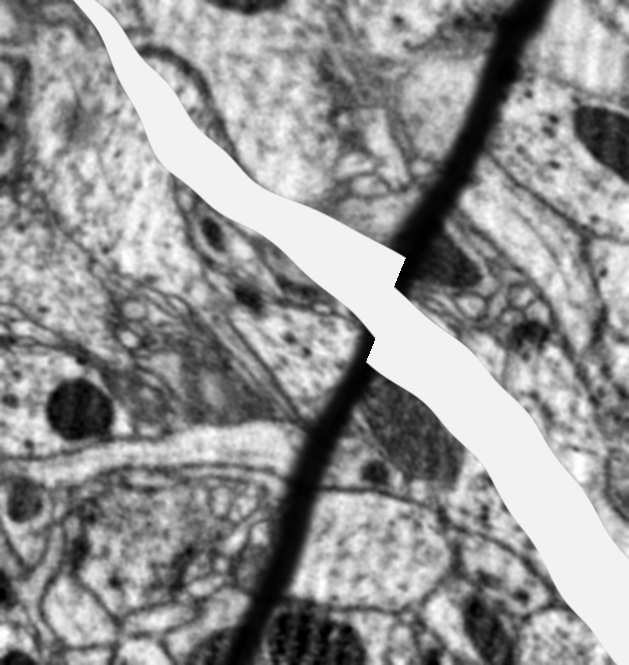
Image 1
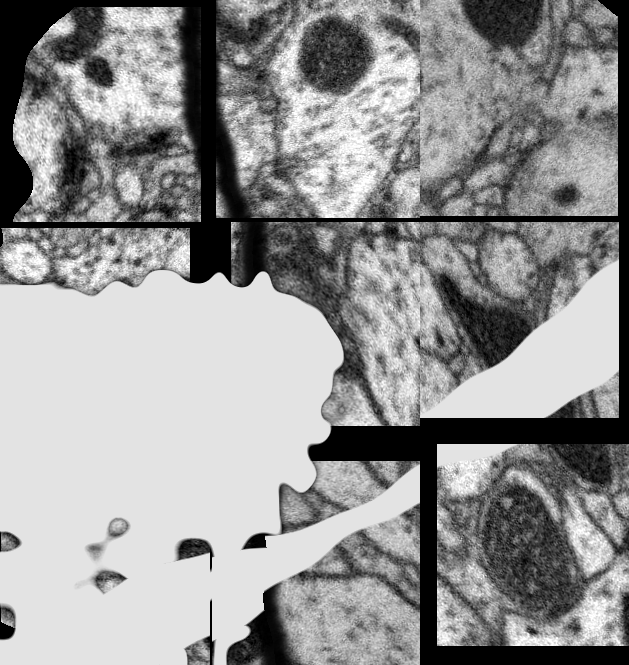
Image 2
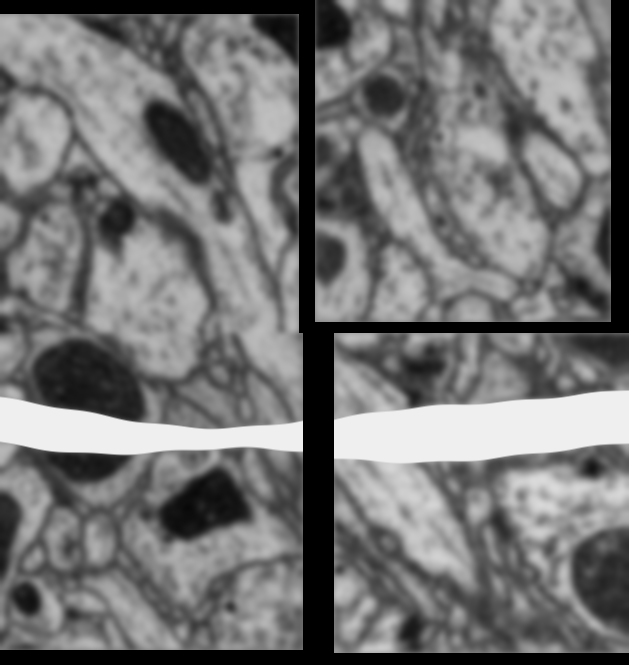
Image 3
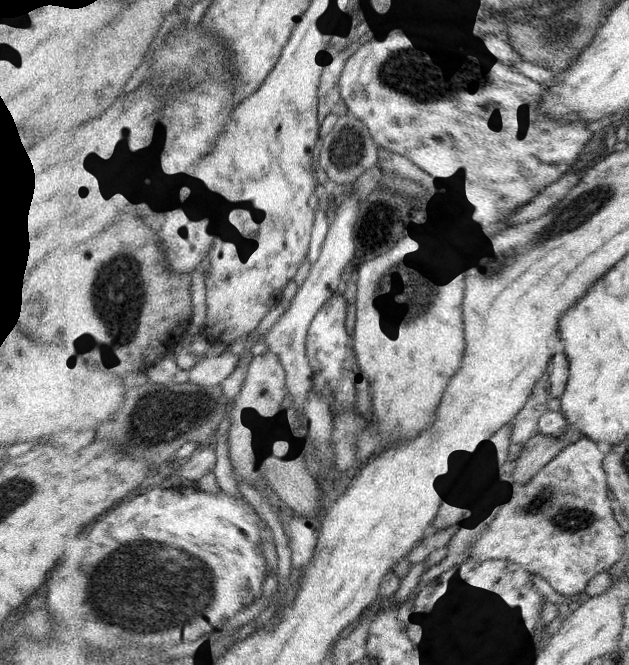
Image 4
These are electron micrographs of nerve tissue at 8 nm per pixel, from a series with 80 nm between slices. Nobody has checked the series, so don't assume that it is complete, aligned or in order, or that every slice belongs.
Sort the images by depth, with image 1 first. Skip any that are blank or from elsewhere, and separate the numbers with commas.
1, 2, 3, 4

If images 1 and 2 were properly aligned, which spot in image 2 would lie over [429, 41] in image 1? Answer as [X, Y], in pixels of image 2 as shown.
[603, 115]

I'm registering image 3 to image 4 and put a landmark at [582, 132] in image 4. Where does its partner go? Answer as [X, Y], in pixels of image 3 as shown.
[193, 48]

